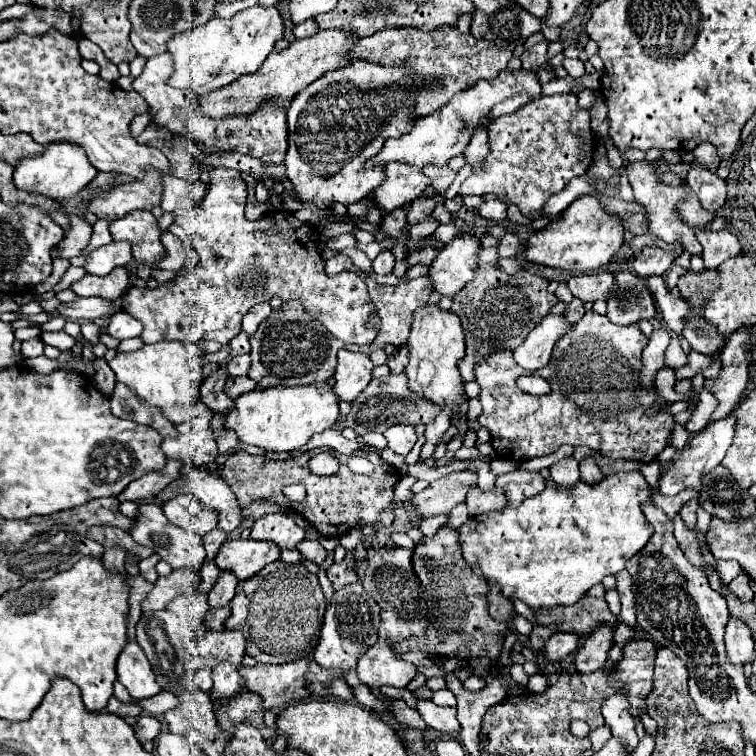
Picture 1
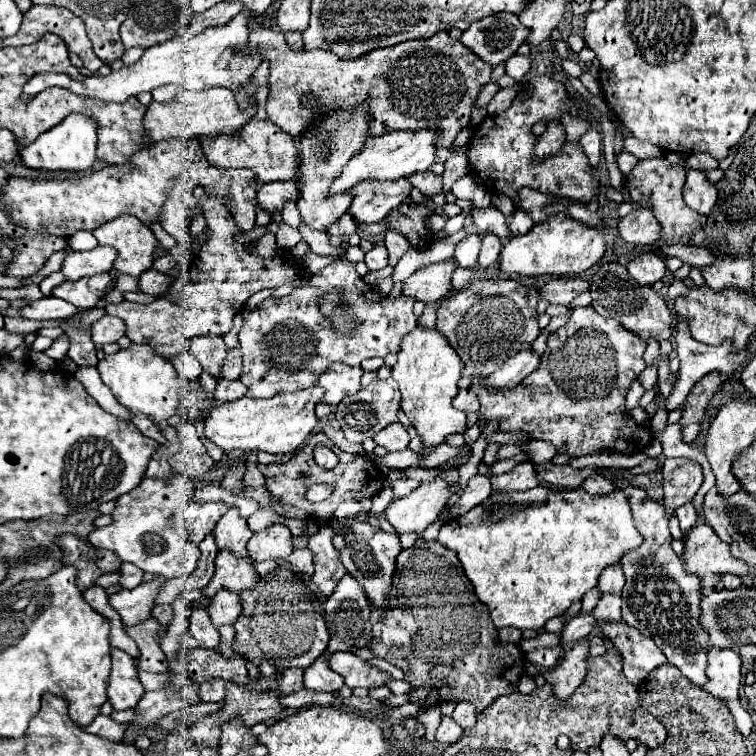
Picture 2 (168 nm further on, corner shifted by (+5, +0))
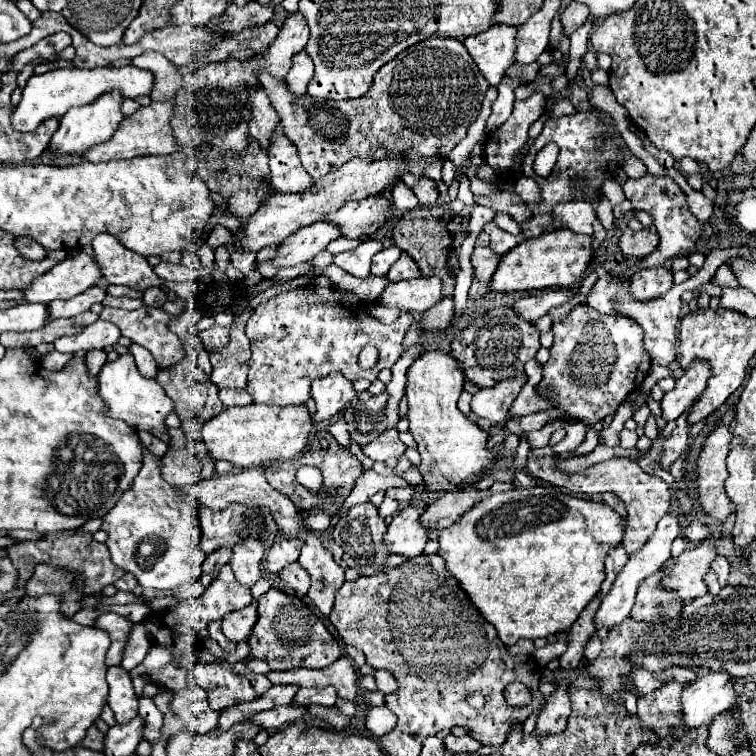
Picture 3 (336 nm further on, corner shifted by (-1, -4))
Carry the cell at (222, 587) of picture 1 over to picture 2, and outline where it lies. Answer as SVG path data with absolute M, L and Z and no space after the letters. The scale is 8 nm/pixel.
M220 590L210 606L206 608L210 614L210 620L214 626L224 626L224 624L234 624L236 618L242 614L242 600L236 592Z

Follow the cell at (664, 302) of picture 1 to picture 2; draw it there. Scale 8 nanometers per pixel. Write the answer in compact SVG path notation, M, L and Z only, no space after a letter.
M678 322L676 324L676 332L674 332L674 340L676 340L676 352L678 352L678 358L680 358L680 370L678 370L678 378L674 382L674 388L670 392L670 396L666 398L666 410L672 412L676 408L680 408L686 400L686 396L690 394L690 390L694 388L694 384L710 374L710 372L720 372L720 374L732 374L740 364L744 364L746 356L748 356L748 350L740 350L740 352L730 352L730 344L724 342L719 346L706 346L706 344L700 344L696 342L692 336L690 336L690 330L686 328L684 322Z

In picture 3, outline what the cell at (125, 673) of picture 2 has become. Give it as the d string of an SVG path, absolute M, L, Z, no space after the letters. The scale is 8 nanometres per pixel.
M120 664L108 668L108 706L114 710L116 722L124 724L138 714L138 696L132 686L132 676Z

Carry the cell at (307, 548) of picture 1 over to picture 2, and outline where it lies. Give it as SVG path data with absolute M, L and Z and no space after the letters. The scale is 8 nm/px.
M296 548L288 558L286 562L292 566L292 570L300 576L312 576L314 572L314 564L312 564L312 554L306 550L306 548Z

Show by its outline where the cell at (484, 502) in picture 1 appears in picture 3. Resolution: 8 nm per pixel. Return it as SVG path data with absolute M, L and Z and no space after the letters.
M462 488L462 490L450 490L440 500L432 502L428 510L424 512L422 524L430 528L448 528L454 522L460 520L470 508L474 508L482 498L482 490L478 488Z

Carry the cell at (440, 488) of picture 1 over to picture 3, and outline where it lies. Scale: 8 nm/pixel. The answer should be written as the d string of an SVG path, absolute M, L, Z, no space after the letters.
M416 500L414 504L406 506L392 518L388 532L384 536L384 542L388 544L390 552L404 554L406 558L424 552L430 528L420 524L420 518L426 512L426 508L428 508L426 500Z

